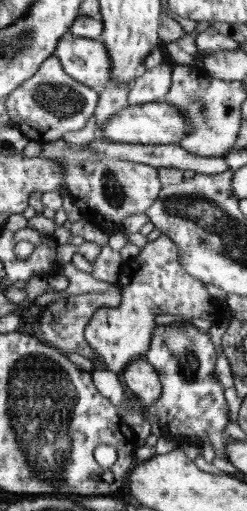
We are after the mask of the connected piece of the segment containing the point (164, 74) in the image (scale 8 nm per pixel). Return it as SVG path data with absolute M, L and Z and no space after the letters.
M161 63L156 67L144 69L135 79L129 91L129 106L149 102L159 102L169 91L174 66Z

